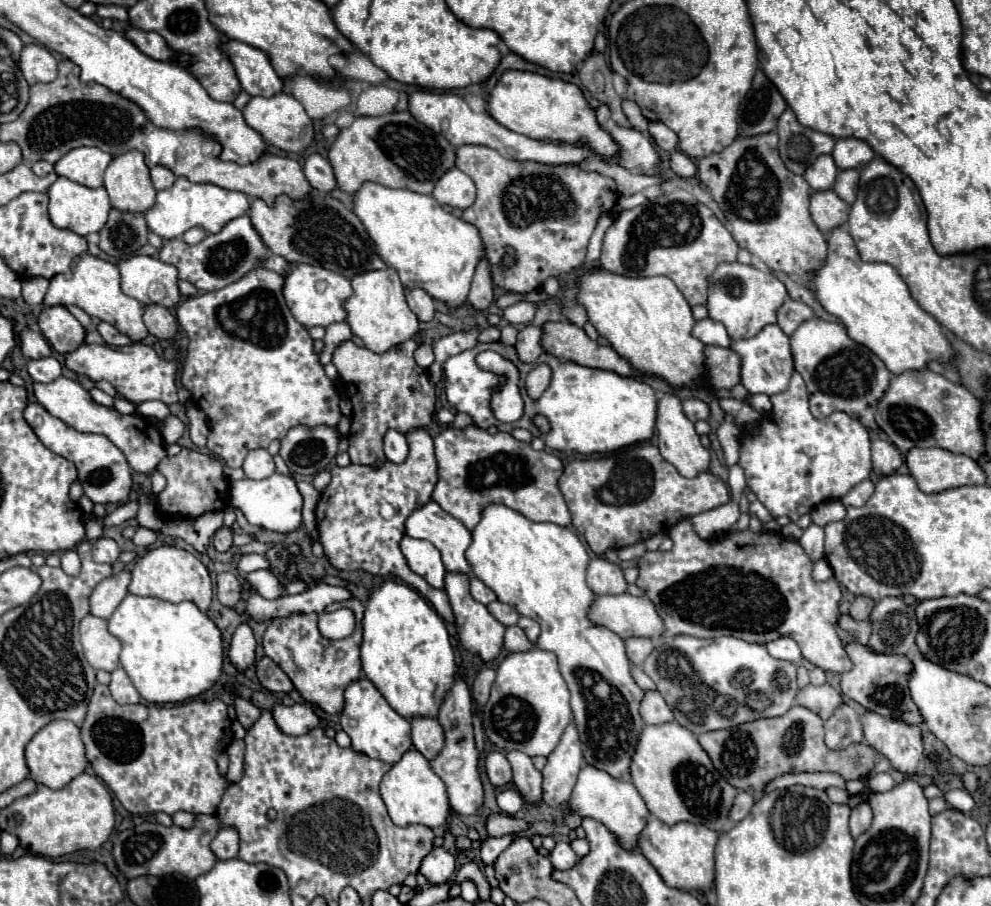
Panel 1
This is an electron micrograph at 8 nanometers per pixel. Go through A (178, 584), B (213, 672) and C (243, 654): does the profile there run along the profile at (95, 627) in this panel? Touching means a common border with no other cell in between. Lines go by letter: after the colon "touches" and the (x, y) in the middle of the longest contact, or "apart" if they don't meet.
A: apart
B: touches (117, 640)
C: apart

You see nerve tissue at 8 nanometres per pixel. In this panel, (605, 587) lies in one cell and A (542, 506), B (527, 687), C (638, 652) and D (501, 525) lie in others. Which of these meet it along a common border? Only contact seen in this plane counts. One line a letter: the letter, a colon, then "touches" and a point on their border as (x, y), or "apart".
A: apart
B: apart
C: apart
D: touches (585, 577)

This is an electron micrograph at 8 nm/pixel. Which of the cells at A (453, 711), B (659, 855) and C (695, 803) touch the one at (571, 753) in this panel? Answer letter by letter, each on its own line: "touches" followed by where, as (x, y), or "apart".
A: apart
B: apart
C: apart

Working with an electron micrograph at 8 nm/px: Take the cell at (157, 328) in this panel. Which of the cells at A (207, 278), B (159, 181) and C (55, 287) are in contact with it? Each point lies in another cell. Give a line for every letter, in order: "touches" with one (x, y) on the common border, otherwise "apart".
A: apart
B: apart
C: touches (143, 321)

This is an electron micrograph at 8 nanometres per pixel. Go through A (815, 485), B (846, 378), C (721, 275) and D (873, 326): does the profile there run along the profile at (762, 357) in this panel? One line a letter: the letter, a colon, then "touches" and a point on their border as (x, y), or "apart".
A: touches (786, 388)
B: touches (791, 353)
C: touches (755, 333)
D: apart

